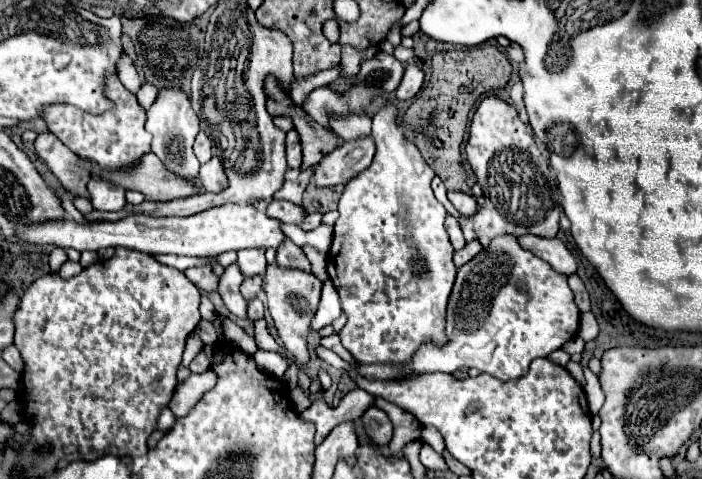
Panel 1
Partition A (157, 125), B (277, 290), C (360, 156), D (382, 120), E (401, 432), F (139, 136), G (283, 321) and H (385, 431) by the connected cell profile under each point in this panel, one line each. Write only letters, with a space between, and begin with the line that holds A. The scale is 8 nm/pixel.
A
B G
C
D
E
F
H

